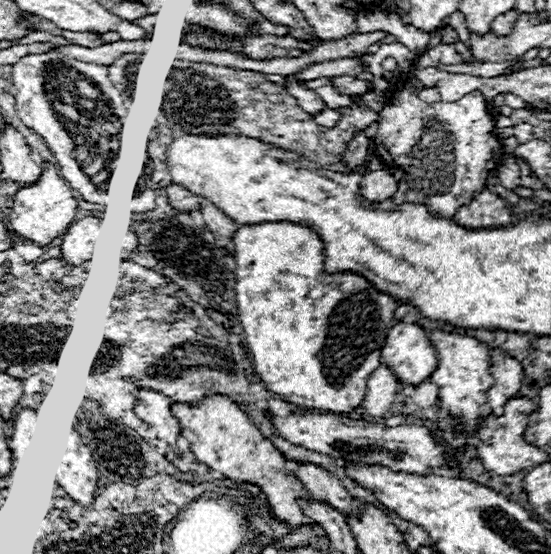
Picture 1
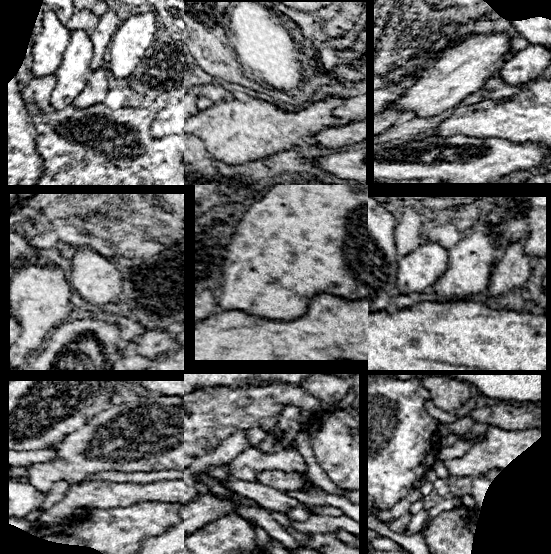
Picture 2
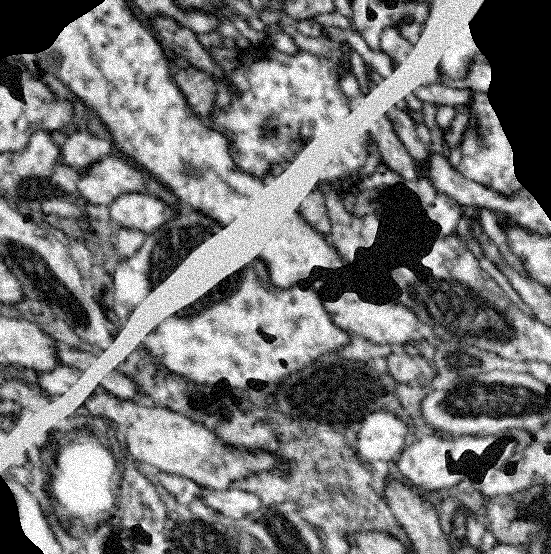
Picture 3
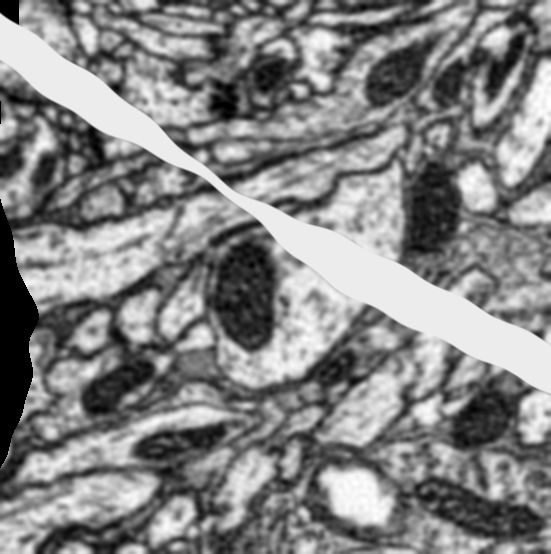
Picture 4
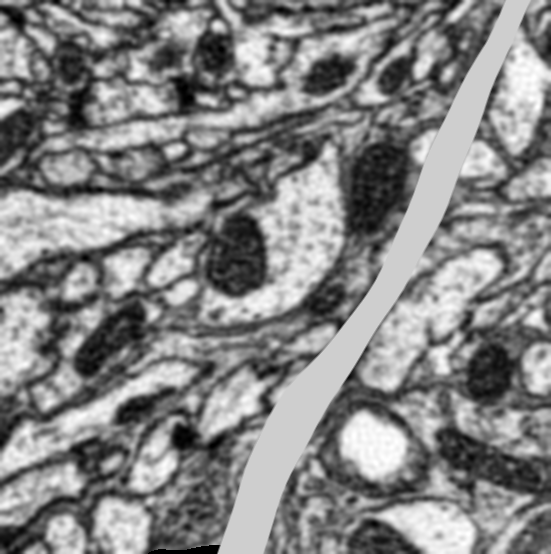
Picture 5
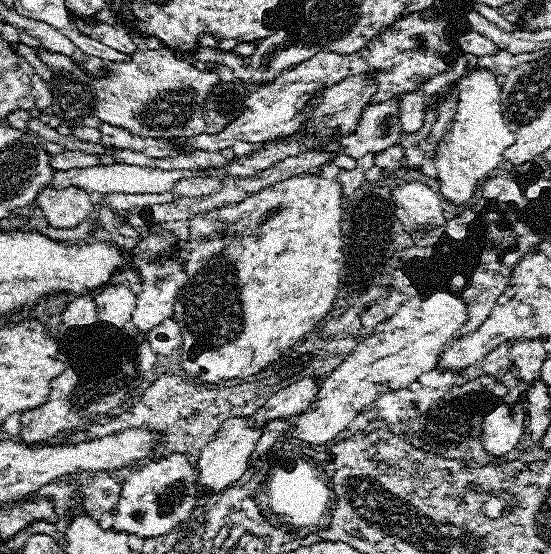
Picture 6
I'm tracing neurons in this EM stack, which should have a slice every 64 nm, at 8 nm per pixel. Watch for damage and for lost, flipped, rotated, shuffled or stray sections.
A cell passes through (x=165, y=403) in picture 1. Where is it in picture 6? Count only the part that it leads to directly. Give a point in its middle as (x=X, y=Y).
(x=547, y=298)

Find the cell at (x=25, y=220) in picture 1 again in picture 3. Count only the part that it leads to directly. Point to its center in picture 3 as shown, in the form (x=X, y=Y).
(x=434, y=464)

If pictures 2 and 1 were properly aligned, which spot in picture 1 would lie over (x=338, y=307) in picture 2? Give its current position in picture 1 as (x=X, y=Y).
(x=348, y=255)

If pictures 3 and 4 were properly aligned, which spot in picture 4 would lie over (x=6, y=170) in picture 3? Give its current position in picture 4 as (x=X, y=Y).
(x=67, y=416)

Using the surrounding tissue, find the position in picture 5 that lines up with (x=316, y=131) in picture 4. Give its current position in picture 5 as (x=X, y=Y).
(x=259, y=126)

